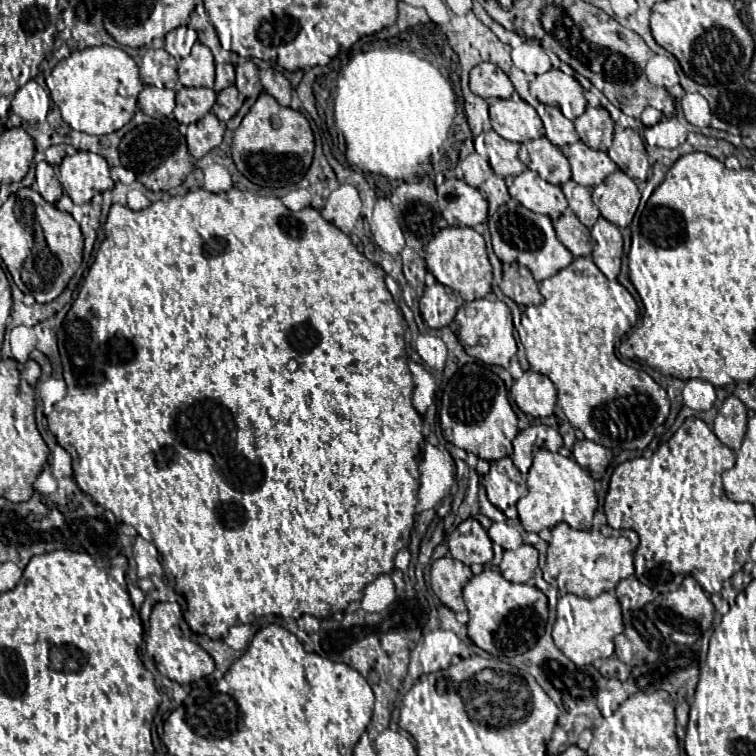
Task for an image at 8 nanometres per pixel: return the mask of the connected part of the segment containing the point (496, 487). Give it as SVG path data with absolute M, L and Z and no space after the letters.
M510 458L490 462L490 472L484 476L484 488L488 500L502 512L508 506L514 506L528 492L526 480L520 476L520 470Z

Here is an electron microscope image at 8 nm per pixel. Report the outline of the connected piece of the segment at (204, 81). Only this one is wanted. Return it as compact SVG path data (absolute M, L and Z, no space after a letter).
M196 42L188 58L178 64L178 76L182 86L214 86L214 58L208 46Z

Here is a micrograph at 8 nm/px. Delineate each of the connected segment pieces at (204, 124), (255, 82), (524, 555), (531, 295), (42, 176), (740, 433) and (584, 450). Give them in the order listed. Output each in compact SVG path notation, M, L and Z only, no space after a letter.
M208 112L196 124L190 124L185 135L188 150L194 158L202 158L212 148L216 148L222 142L222 136L224 128L212 112Z
M251 61L235 67L235 86L245 96L244 102L249 97L254 97L257 100L262 86L258 77L258 68Z
M522 544L518 550L506 550L498 568L502 576L514 584L528 582L538 568L538 552L528 544Z
M514 264L512 272L506 272L504 294L510 296L518 306L530 306L530 304L542 302L542 296L538 292L538 284L534 282L532 274L518 264Z
M46 162L36 164L36 188L38 188L40 196L50 204L56 204L60 200L60 196L64 194L54 168Z
M728 396L714 420L714 434L730 450L738 452L746 434L746 406L740 398Z
M578 440L572 448L574 460L588 472L604 472L612 460L612 452L596 442Z

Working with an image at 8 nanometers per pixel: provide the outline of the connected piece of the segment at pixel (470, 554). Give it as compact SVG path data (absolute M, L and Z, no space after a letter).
M468 518L450 536L448 548L452 558L462 564L486 564L492 560L492 542L480 522Z

